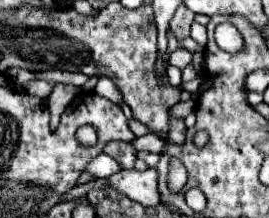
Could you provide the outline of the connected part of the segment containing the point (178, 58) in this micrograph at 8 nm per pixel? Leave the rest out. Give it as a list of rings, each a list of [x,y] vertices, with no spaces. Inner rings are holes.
[[[178,47],[178,51],[174,51],[174,53],[170,55],[170,63],[172,63],[174,67],[178,67],[178,69],[184,69],[184,67],[192,65],[192,53],[186,51],[186,49],[182,49],[182,47]]]

